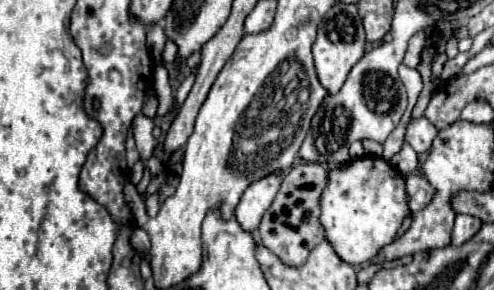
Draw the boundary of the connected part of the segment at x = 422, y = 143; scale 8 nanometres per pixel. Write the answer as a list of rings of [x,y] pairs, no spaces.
[[[422,116],[422,118],[410,118],[404,140],[420,154],[430,150],[430,144],[436,136],[438,136],[438,128]]]

